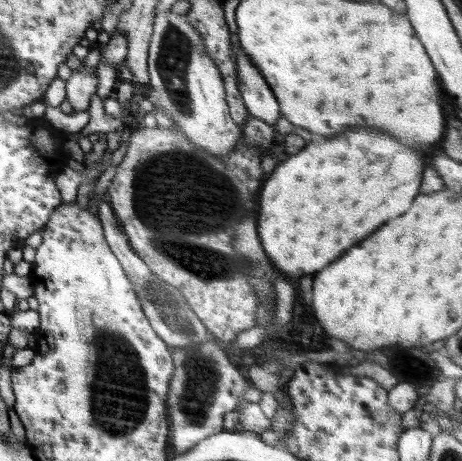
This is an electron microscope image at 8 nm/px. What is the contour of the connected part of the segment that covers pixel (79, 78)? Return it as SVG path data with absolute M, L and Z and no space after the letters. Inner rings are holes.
M84 63L66 80L66 100L70 103L75 114L85 113L89 108L91 95L96 93L96 69L91 72Z

